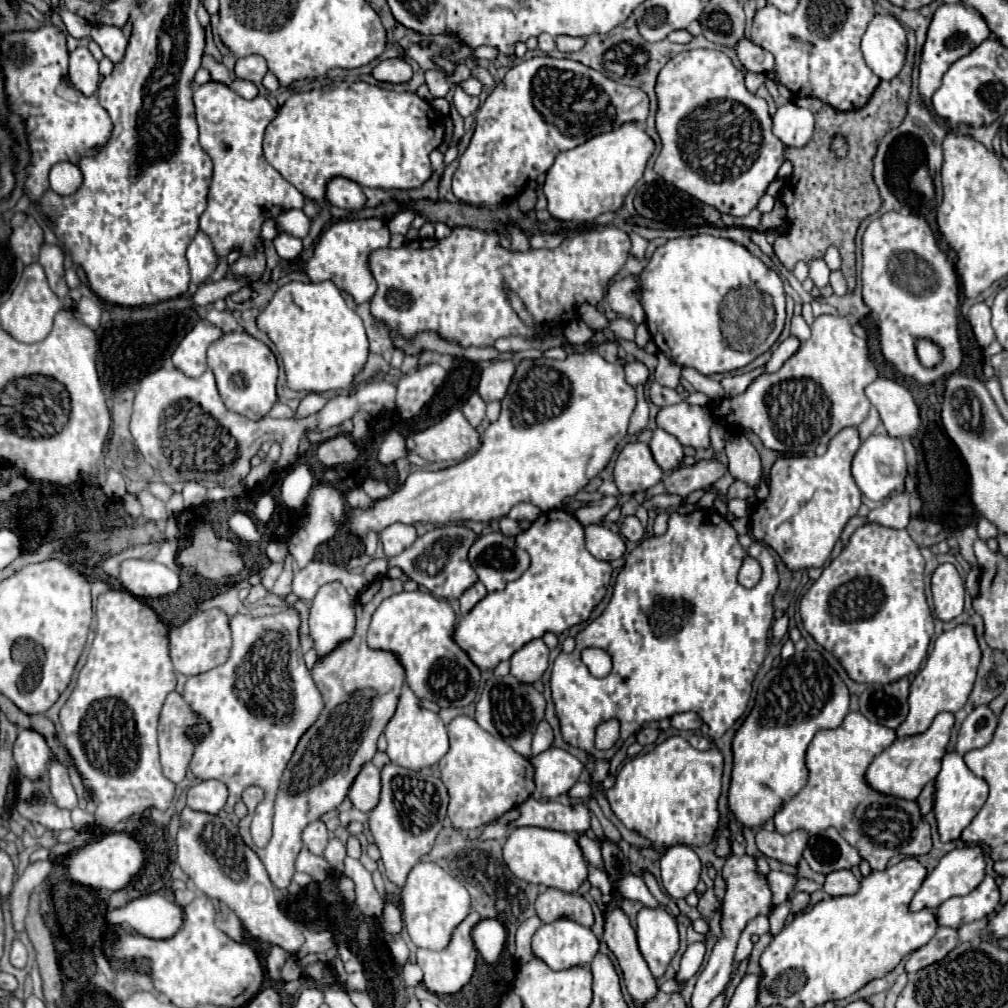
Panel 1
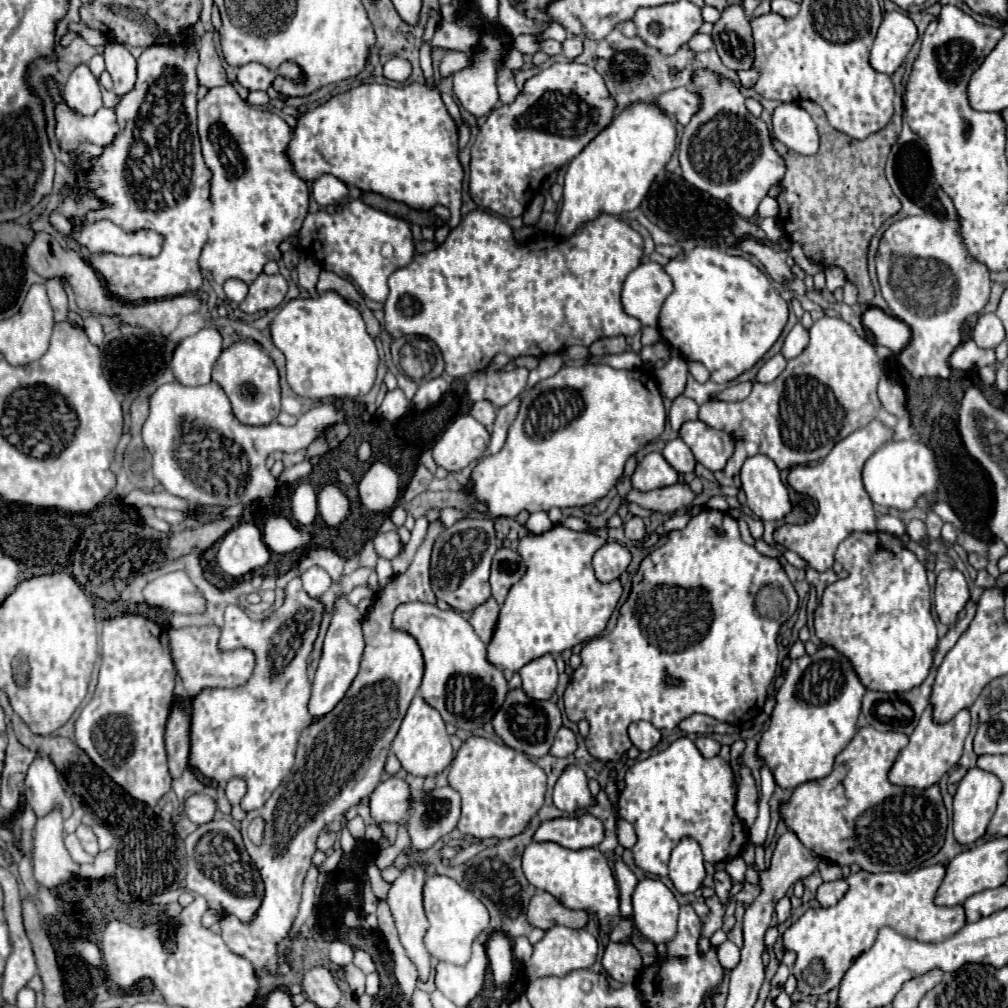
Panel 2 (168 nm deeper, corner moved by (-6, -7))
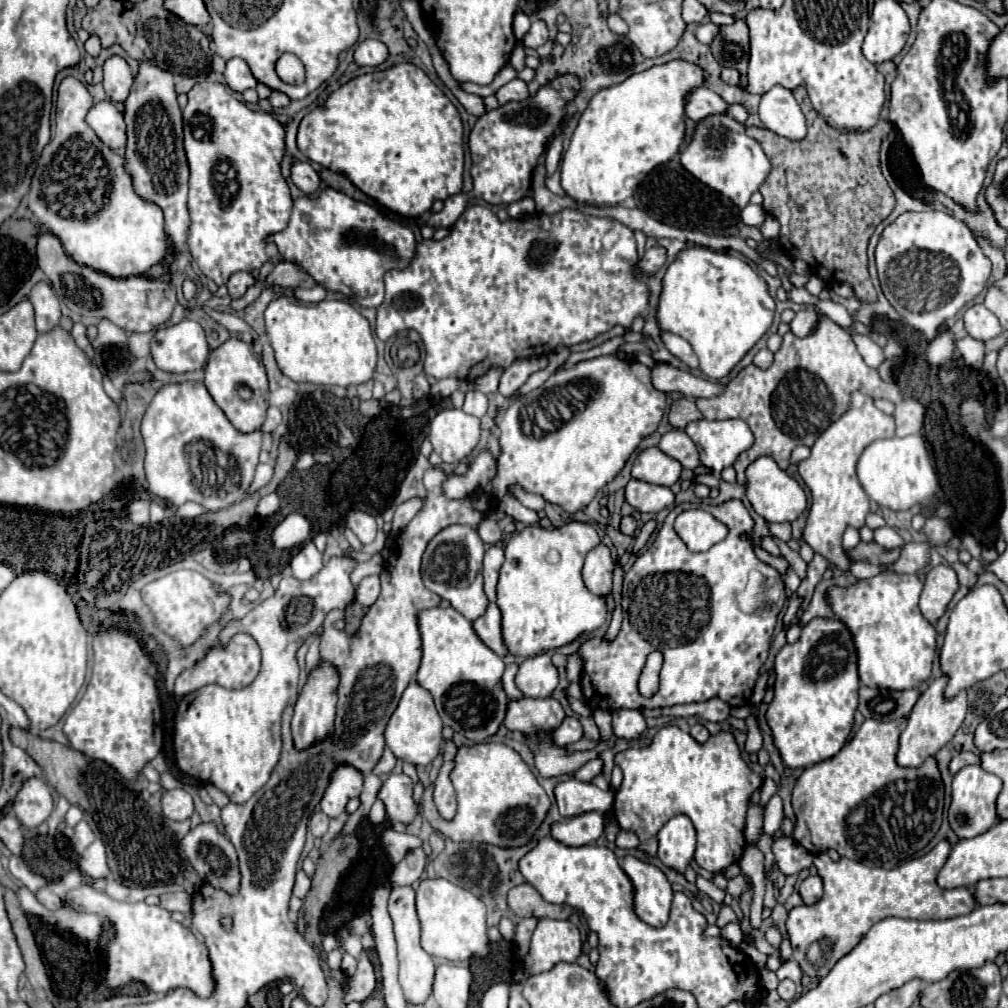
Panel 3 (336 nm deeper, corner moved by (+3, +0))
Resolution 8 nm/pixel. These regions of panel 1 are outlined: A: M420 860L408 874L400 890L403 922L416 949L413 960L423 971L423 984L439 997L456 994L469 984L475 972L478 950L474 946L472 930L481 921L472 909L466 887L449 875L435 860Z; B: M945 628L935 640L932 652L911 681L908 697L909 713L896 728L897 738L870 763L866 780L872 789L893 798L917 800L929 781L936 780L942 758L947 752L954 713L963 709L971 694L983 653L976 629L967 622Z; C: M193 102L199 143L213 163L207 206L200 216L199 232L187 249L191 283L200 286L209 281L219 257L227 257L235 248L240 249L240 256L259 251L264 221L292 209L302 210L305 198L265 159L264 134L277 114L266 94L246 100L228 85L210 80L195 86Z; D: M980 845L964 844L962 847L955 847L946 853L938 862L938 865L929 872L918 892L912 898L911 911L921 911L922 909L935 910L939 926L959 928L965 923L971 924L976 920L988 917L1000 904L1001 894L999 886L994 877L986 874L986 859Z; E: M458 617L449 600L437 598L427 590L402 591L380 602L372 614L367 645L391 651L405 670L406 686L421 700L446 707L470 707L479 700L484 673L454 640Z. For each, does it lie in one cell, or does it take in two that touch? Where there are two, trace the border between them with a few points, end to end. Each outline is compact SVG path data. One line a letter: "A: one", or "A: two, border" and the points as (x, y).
A: two, border (473, 910), (455, 927), (445, 948), (416, 949)
B: two, border (952, 714), (949, 711), (940, 712), (922, 732), (897, 738)
C: two, border (199, 232), (203, 232), (213, 244), (213, 251), (218, 257)
D: two, border (986, 874), (972, 890), (963, 895), (951, 896), (936, 910)
E: one

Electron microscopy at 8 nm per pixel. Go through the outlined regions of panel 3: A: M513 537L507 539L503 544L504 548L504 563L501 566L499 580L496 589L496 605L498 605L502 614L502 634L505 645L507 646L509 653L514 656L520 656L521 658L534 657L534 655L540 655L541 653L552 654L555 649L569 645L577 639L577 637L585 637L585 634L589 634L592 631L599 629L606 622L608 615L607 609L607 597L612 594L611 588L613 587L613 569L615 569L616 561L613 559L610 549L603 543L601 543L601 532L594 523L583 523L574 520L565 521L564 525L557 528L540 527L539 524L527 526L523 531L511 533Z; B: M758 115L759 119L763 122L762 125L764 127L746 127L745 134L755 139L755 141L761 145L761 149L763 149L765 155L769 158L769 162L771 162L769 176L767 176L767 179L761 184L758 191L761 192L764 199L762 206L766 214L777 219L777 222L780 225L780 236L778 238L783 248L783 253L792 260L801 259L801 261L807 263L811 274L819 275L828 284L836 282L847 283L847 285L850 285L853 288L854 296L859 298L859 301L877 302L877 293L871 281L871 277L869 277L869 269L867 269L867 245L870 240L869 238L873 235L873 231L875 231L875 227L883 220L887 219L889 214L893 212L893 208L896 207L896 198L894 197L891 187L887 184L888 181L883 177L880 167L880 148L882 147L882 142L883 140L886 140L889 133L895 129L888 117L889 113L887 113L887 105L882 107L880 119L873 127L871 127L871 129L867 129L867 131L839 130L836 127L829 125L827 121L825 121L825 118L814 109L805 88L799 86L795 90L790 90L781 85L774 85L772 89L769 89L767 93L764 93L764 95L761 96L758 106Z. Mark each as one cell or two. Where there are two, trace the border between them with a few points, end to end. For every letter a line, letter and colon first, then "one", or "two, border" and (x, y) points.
A: two, border (600, 544), (584, 557), (581, 577), (588, 590), (606, 600)
B: two, border (792, 90), (805, 120), (806, 134), (799, 140), (791, 140), (763, 127)

